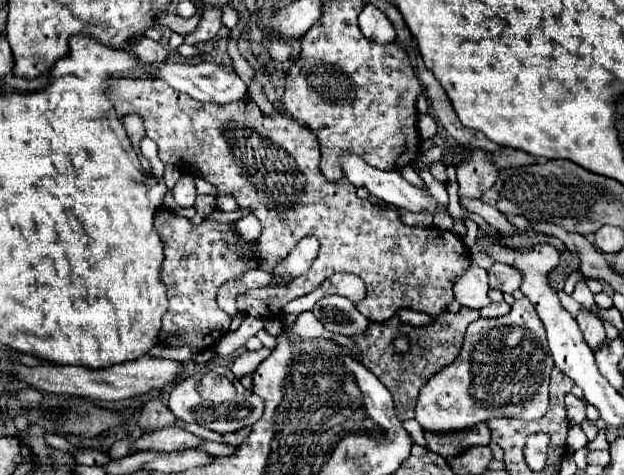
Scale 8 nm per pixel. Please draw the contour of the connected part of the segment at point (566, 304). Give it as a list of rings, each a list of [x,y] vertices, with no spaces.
[[[563,290],[556,291],[557,296],[562,304],[562,306],[576,317],[580,312],[587,312],[583,306],[579,305],[571,295],[566,294]]]

